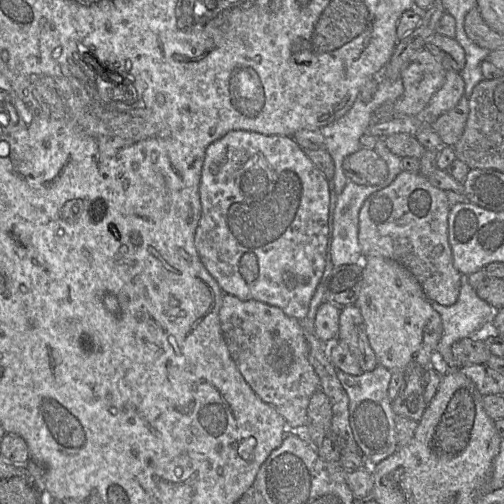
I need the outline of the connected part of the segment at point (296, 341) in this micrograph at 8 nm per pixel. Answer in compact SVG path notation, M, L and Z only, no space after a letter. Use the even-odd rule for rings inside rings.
M229 294L222 296L219 320L229 353L247 384L292 428L305 425L308 405L314 392L320 389L320 380L309 362L309 346L300 321L286 315L279 307L257 300L243 301Z

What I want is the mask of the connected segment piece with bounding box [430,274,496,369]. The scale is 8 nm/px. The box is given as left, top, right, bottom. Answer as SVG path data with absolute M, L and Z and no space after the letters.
M464 274L460 277L459 297L453 305L444 306L436 301L430 301L430 304L439 313L442 320L443 333L436 350L443 359L444 367L457 369L461 366L467 366L460 365L454 360L451 351L452 344L463 338L476 339L476 334L484 334L484 332L488 331L492 325L496 310L477 295L476 290L469 283L468 275Z

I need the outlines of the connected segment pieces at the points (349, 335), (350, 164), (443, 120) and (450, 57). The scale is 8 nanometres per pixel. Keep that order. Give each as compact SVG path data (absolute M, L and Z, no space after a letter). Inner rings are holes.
M356 305L341 308L337 340L348 346L363 372L372 371L378 365L365 331L362 314Z
M363 148L348 155L342 163L348 181L370 186L383 182L388 175L386 162L374 149Z
M462 96L458 104L428 124L441 138L443 145L453 146L461 138L469 114L469 101Z
M435 33L427 40L425 48L441 62L446 71L460 72L465 66L465 51L455 38Z

